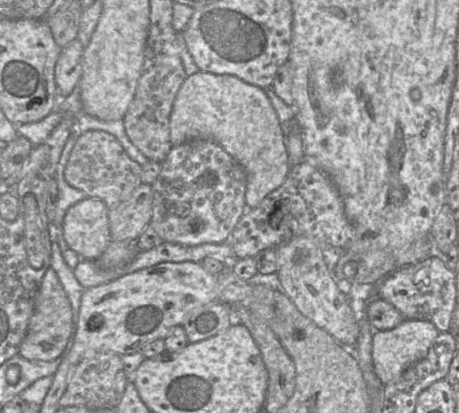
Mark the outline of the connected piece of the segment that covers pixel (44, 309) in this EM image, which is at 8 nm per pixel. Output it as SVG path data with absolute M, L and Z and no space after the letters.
M49 267L35 298L34 311L29 319L26 334L20 344L18 354L31 361L51 361L63 355L72 333L72 309L67 294L56 272Z

